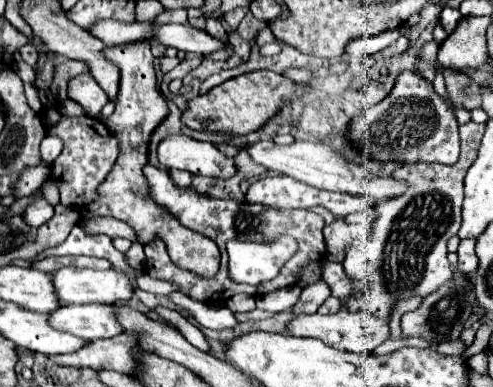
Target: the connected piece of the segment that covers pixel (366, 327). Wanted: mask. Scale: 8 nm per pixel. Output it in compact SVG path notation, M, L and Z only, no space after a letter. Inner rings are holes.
M342 309L334 315L300 313L292 321L288 321L286 331L296 337L316 337L334 349L352 351L352 353L372 353L380 343L384 343L390 337L388 323L376 319L374 315L368 315L366 311L364 313L350 313L346 309Z

